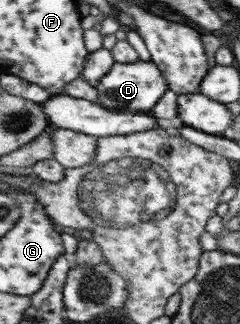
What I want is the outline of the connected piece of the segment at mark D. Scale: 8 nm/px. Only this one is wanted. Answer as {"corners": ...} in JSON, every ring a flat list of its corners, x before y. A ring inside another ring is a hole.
{"corners":[[150,61,120,62,110,66,95,87,98,105,116,113,149,112,156,100,167,90,165,79,160,70]]}

